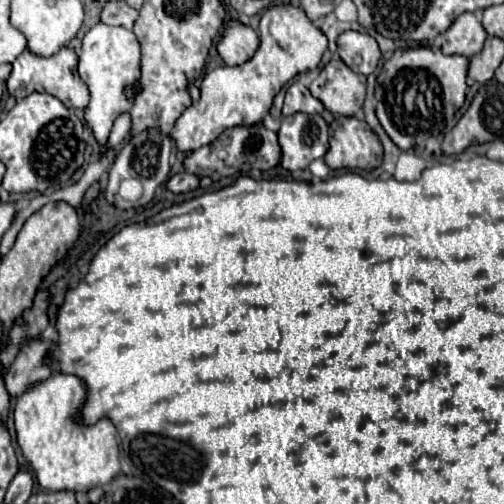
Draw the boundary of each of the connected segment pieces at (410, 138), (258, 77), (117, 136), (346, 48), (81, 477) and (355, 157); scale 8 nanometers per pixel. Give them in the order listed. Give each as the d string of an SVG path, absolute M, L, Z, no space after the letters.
M400 48L382 66L376 86L376 116L400 150L410 150L418 136L438 136L454 120L466 96L466 56L446 56L434 48Z
M274 6L268 8L260 20L260 48L248 64L220 66L204 74L200 86L200 102L190 106L170 132L180 152L194 152L206 144L212 144L224 130L234 126L262 124L270 112L274 96L296 74L318 68L322 54L328 46L326 36L304 16L302 8Z
M128 114L118 116L118 118L116 118L116 124L114 124L114 128L112 128L112 134L110 134L110 138L108 138L108 146L118 146L118 144L122 144L124 136L128 134L128 130L130 130L130 116L128 116Z
M344 32L338 38L338 54L358 74L372 74L380 62L378 42L370 34L362 32Z
M56 370L50 378L28 386L26 392L18 396L18 402L14 408L18 444L24 456L28 458L38 484L46 492L58 492L58 490L78 492L78 490L88 490L94 486L104 486L120 472L120 460L118 460L120 448L116 442L116 426L110 422L110 418L100 418L96 424L84 424L80 420L84 402L86 402L84 382L78 376L64 374L60 370Z
M336 116L330 128L330 150L324 162L332 170L374 170L382 164L382 144L364 120Z

